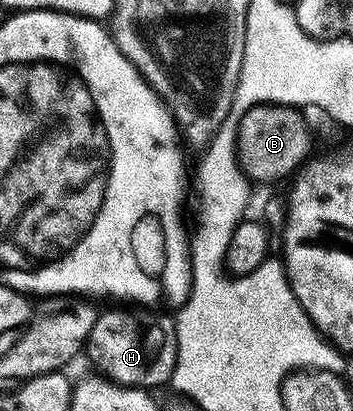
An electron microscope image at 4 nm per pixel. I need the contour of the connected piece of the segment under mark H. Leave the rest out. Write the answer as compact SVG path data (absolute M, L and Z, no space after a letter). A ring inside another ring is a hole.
M121 308L125 310L104 310L98 313L95 324L89 333L87 355L97 366L102 366L104 373L116 385L134 388L154 388L170 381L177 363L177 323L172 317L160 318L157 314L149 314L145 308Z

